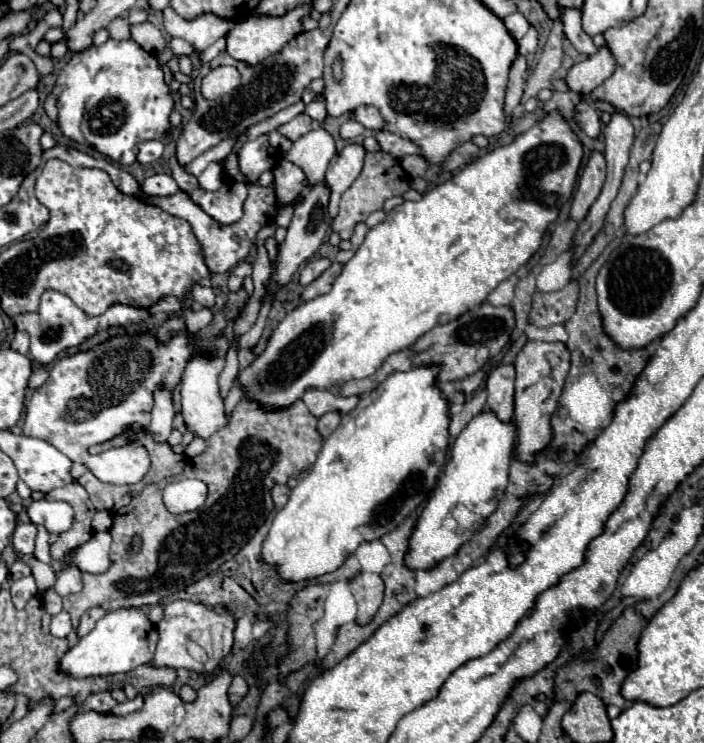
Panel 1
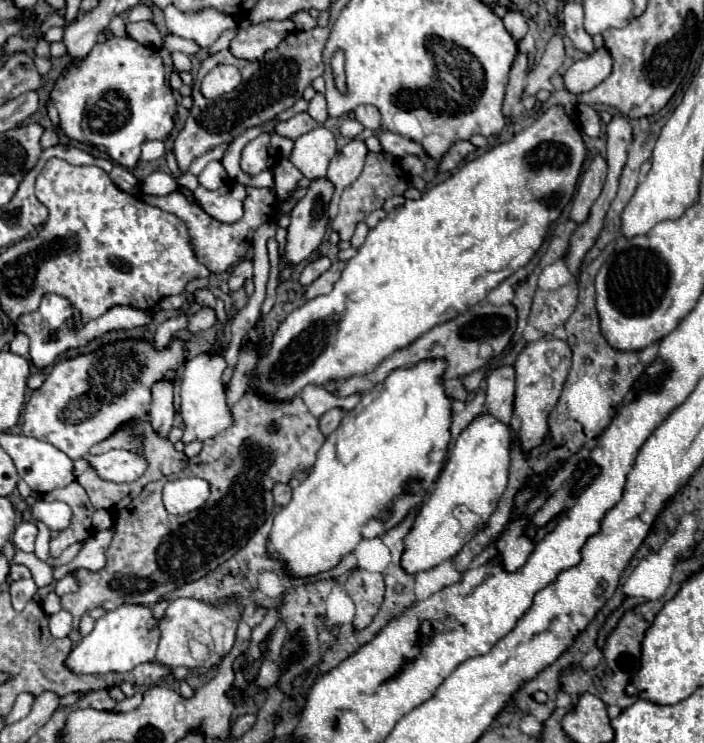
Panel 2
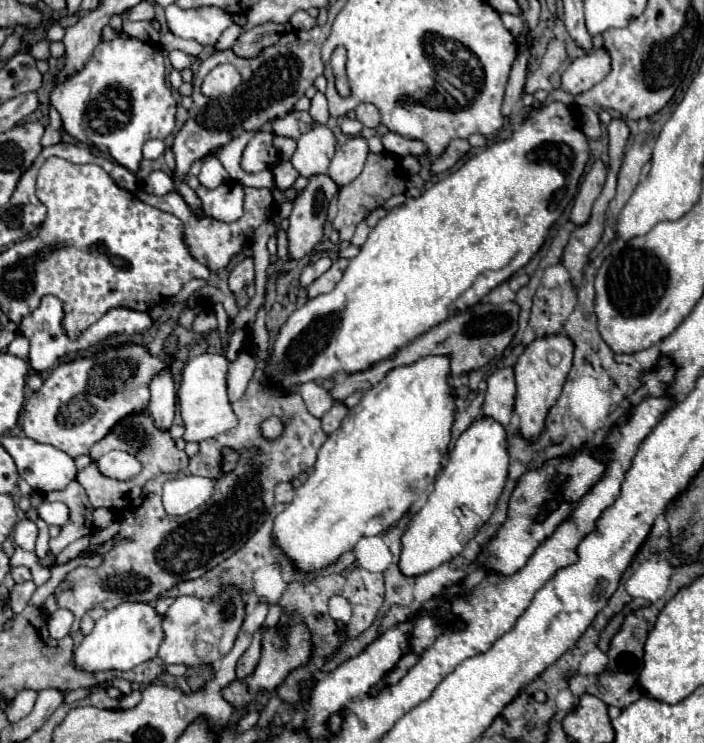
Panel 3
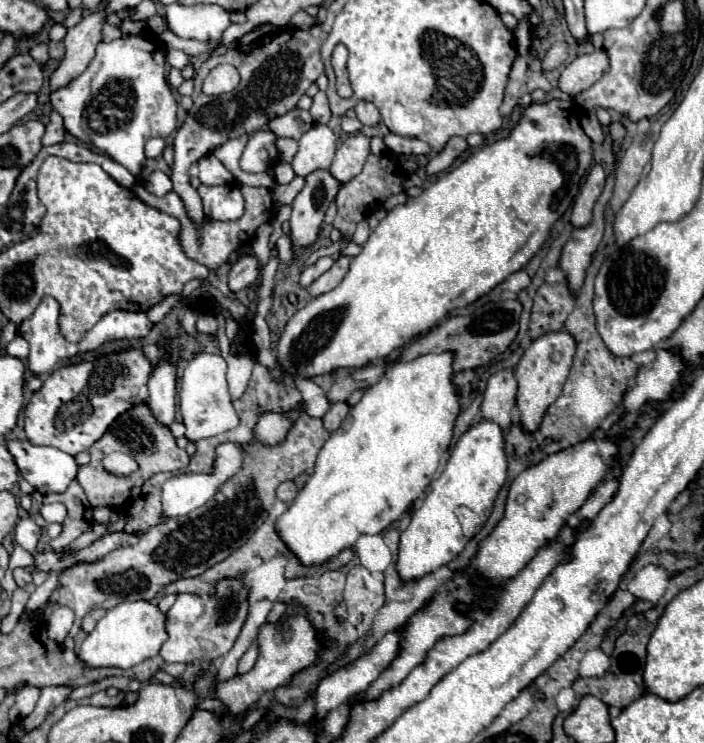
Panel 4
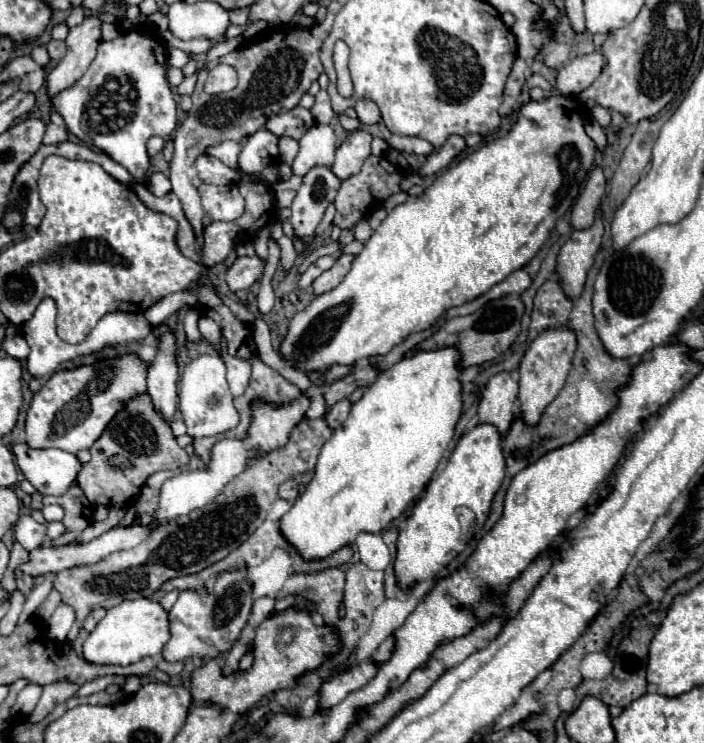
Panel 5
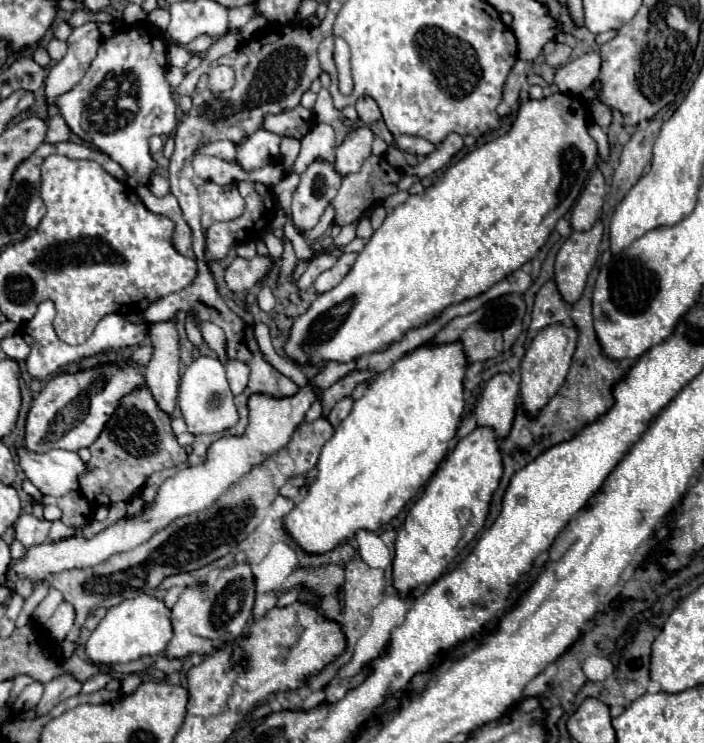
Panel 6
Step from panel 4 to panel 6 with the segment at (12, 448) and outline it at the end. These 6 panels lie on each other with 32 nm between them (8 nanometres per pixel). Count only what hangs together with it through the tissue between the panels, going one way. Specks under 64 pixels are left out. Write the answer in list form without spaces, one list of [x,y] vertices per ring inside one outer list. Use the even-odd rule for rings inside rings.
[[[18,446],[16,454],[26,478],[42,494],[50,496],[64,496],[72,488],[78,488],[78,476],[86,468],[76,452],[48,450],[40,454],[28,450],[26,446]]]

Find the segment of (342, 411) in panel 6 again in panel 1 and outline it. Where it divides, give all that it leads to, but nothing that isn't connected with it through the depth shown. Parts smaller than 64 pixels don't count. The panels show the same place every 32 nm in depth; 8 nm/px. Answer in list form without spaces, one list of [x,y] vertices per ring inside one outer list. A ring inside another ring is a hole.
[[[328,412],[328,414],[320,416],[318,418],[318,432],[320,432],[320,436],[328,438],[336,430],[338,422],[340,422],[340,414],[338,412]]]

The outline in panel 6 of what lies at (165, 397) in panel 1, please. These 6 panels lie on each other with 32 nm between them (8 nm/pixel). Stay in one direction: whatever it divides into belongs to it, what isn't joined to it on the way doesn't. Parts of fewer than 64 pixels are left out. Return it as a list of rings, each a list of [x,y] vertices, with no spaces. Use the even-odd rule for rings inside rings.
[[[172,322],[150,324],[150,338],[154,344],[154,356],[146,366],[146,386],[150,388],[158,408],[172,416],[176,408],[176,390],[180,380],[180,346],[176,326]]]

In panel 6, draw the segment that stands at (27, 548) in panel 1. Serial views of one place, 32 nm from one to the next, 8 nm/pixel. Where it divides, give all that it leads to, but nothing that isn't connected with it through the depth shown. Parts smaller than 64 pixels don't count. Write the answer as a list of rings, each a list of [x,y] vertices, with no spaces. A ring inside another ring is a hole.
[[[22,514],[14,524],[16,540],[20,540],[24,548],[42,544],[48,538],[50,526],[52,526],[52,522],[48,522],[48,520],[36,520],[32,514]]]

